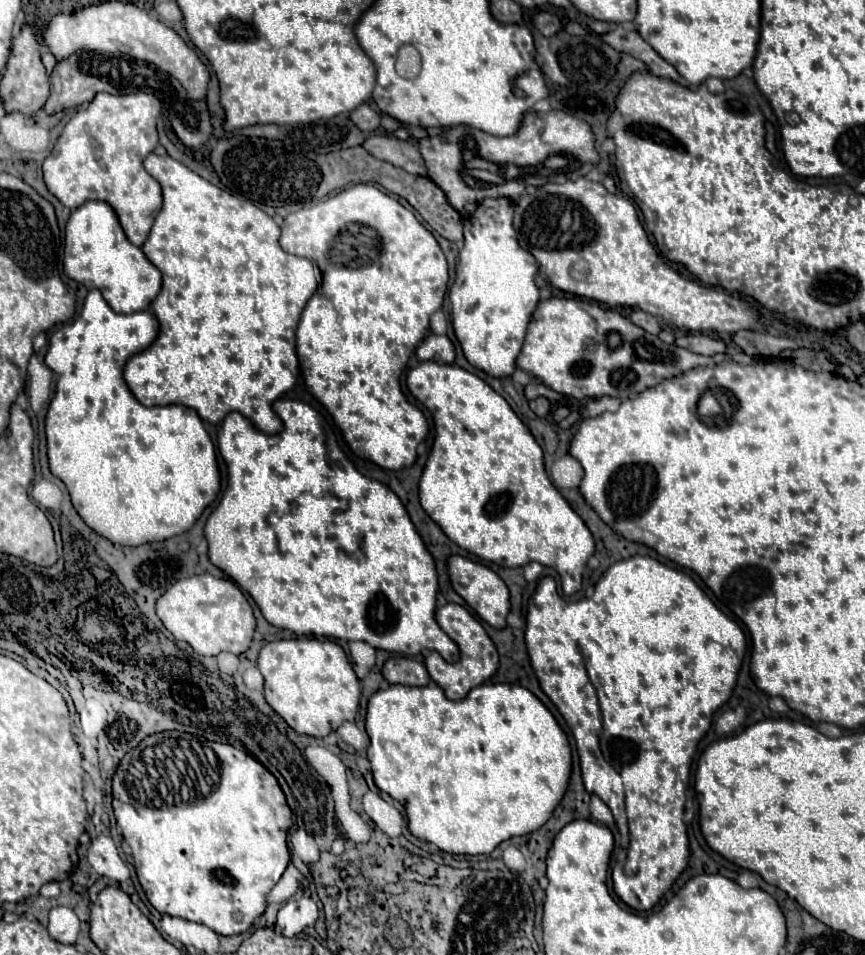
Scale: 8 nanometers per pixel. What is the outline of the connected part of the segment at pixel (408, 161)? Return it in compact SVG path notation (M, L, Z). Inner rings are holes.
M370 135L364 141L364 149L372 153L380 161L388 161L394 167L400 167L412 175L426 177L426 165L424 159L420 159L420 151L410 141L400 141L392 135Z

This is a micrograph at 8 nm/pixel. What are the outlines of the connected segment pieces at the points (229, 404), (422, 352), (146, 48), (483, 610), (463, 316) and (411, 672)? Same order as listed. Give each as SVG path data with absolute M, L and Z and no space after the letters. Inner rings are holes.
M150 153L144 159L144 167L162 185L164 205L162 205L162 209L160 209L154 225L152 225L150 237L146 239L142 251L162 271L162 279L164 281L162 281L160 295L152 303L152 311L154 311L154 315L160 321L160 335L158 335L158 339L148 349L144 349L142 353L136 353L134 357L130 357L128 363L126 363L126 369L124 369L124 379L126 379L128 387L130 387L130 391L146 407L168 405L168 403L170 405L186 405L186 407L196 409L198 415L204 421L214 423L214 425L218 425L230 411L238 411L244 417L248 417L264 433L278 433L278 431L282 431L282 419L274 413L272 403L282 393L286 393L288 389L292 389L294 383L296 383L296 379L298 379L298 375L300 375L300 365L298 365L298 355L296 355L296 335L294 333L296 333L296 327L298 327L298 321L300 321L300 313L302 313L306 301L318 291L320 269L316 265L312 265L312 261L308 261L304 257L288 255L286 251L282 251L282 247L278 243L278 239L280 239L280 227L276 225L276 221L270 215L266 215L262 209L258 209L250 201L240 199L240 197L236 197L236 195L232 195L228 191L218 189L216 185L212 185L210 181L202 179L200 175L196 175L194 171L190 171L186 165L182 165L180 161L172 159L170 155Z
M430 333L416 349L416 357L420 361L436 361L436 363L454 363L454 345L446 335Z
M106 1L100 5L90 5L78 13L56 15L44 33L46 47L54 53L56 59L70 57L78 51L104 51L104 53L124 53L134 59L156 65L158 69L176 77L182 87L188 91L190 99L206 99L210 73L194 49L186 41L166 27L162 21L150 17L144 9L138 9L132 3Z
M456 555L456 557L450 557L448 561L448 573L452 579L454 591L478 613L480 619L484 619L494 629L506 627L506 617L510 613L510 593L508 593L506 583L492 569Z
M498 197L482 201L476 213L464 219L464 247L460 249L456 279L450 289L452 325L462 345L462 351L470 361L470 365L492 377L510 377L514 373L516 357L522 349L526 327L540 301L540 289L536 287L534 281L538 273L538 261L534 259L532 253L528 253L518 245L516 231L512 227L512 215L514 215L512 201L506 197Z
M410 657L388 659L384 663L382 673L390 683L400 683L400 685L432 685L434 683L428 675L426 665Z

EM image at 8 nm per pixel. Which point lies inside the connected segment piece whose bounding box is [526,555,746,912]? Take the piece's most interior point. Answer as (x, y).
(644, 625)

